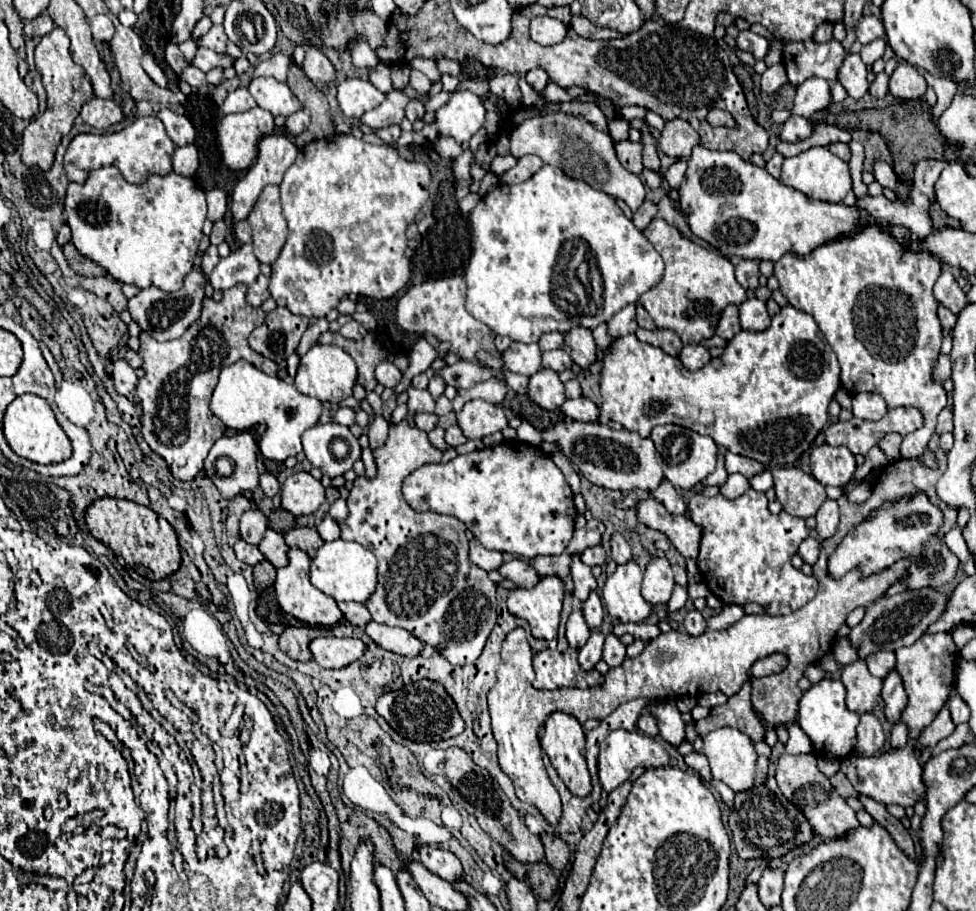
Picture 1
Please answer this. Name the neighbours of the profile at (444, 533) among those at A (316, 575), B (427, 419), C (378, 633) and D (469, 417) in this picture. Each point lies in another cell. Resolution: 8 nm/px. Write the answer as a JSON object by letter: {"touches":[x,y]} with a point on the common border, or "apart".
{"A":{"touches":[376,562]},"B":{"touches":[421,429]},"C":{"touches":[401,628]},"D":"apart"}

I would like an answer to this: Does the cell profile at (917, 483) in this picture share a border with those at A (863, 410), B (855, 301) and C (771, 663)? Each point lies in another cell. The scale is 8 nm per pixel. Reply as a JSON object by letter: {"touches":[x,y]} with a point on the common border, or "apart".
{"A":"apart","B":{"touches":[919,462]},"C":{"touches":[770,674]}}

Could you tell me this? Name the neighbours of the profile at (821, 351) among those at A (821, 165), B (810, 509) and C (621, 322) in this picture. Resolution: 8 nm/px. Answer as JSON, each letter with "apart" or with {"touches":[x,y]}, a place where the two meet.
{"A":"apart","B":{"touches":[783,465]},"C":{"touches":[623,336]}}

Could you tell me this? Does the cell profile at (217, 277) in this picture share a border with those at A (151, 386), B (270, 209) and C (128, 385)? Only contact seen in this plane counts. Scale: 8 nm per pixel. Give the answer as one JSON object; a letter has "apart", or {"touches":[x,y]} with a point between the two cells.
{"A":{"touches":[235,284]},"B":{"touches":[255,254]},"C":"apart"}

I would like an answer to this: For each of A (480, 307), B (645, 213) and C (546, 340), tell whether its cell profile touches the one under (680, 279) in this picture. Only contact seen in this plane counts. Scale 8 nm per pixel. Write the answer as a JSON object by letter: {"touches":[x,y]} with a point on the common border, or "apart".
{"A":{"touches":[661,258]},"B":{"touches":[649,223]},"C":"apart"}

